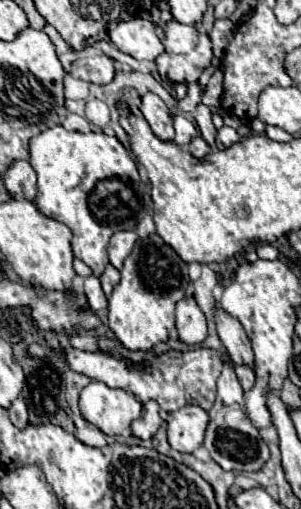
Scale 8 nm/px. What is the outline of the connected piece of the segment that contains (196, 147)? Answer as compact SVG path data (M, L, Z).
M196 135L196 137L190 141L190 145L186 147L186 151L188 151L188 153L192 153L194 157L202 159L202 157L206 157L206 155L210 153L210 145L208 145L200 135Z

